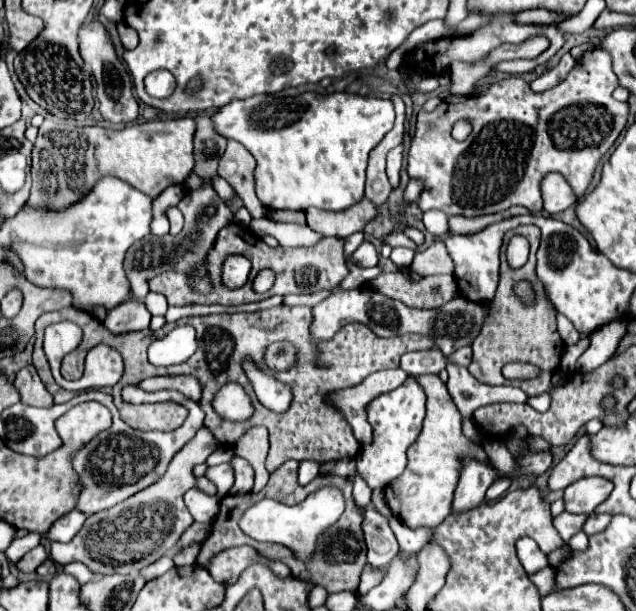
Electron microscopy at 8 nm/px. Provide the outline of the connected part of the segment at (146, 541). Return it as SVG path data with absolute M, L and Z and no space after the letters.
M206 426L200 428L196 436L172 458L166 474L160 480L108 510L88 516L80 532L70 542L52 542L52 560L62 566L82 562L98 574L126 574L130 568L132 572L138 572L172 552L178 538L194 522L182 500L184 492L196 484L194 466L206 462L206 458L219 446Z

